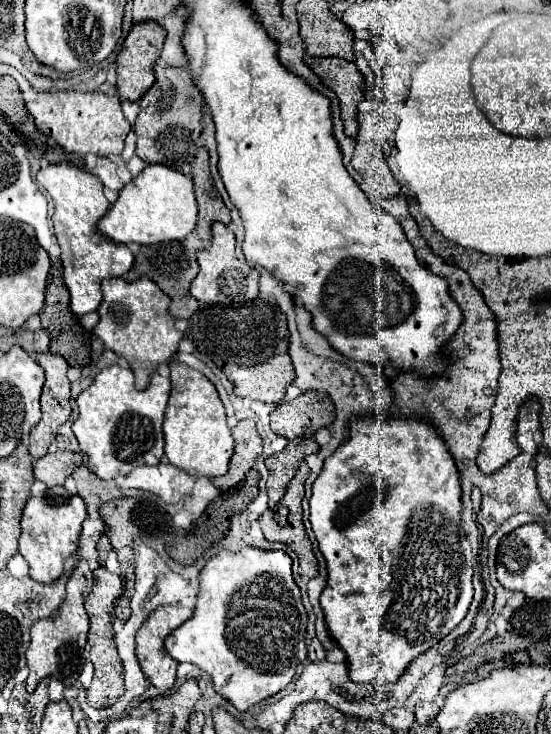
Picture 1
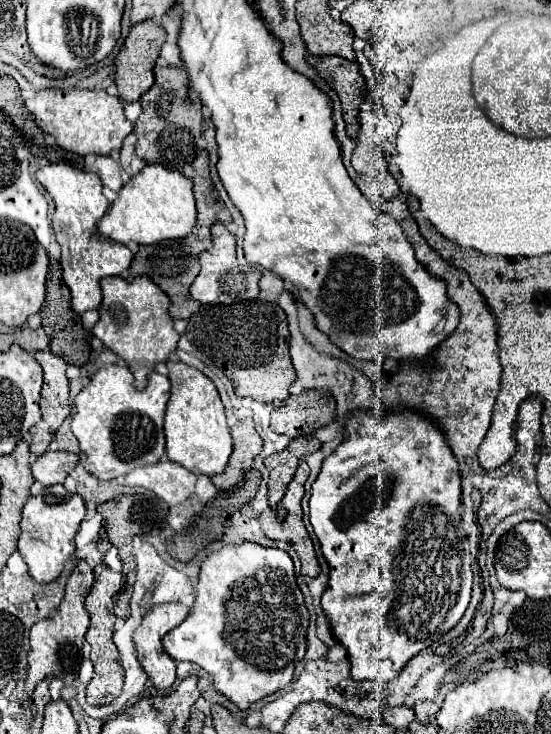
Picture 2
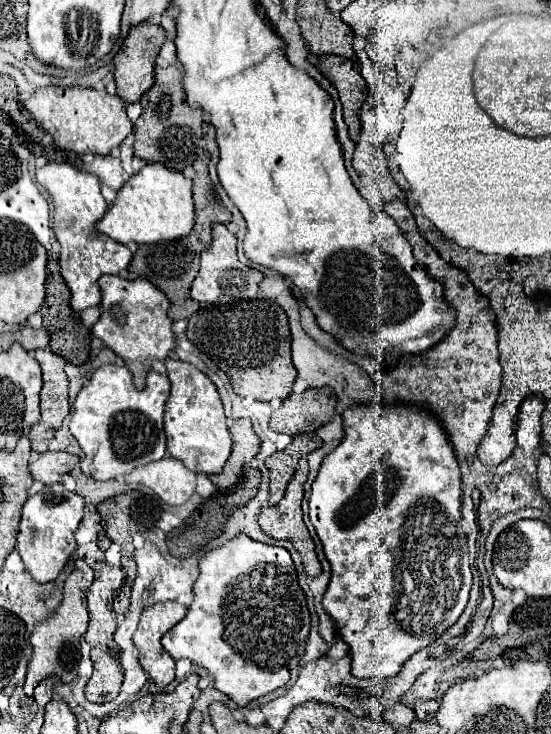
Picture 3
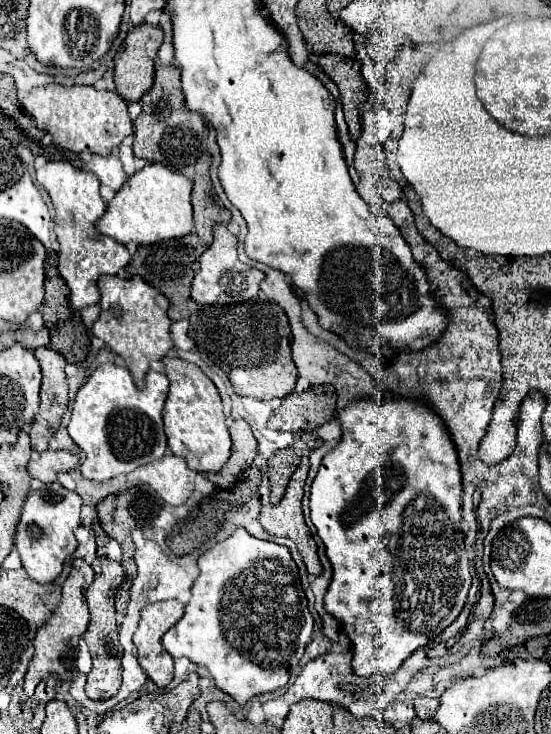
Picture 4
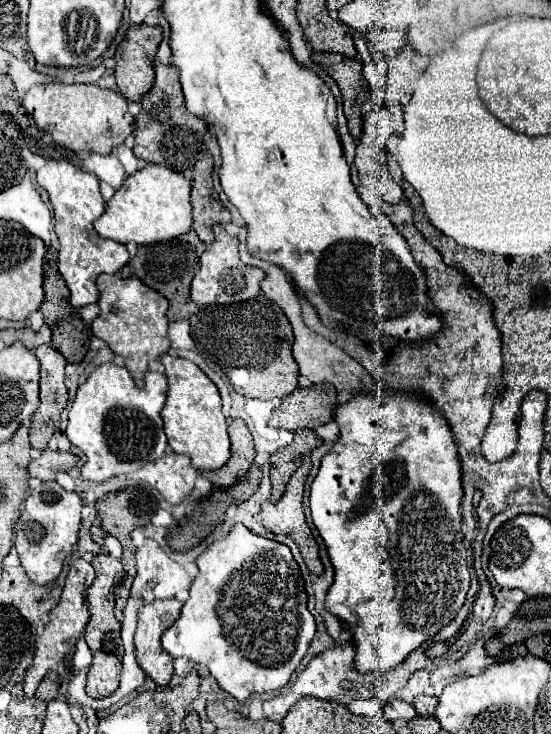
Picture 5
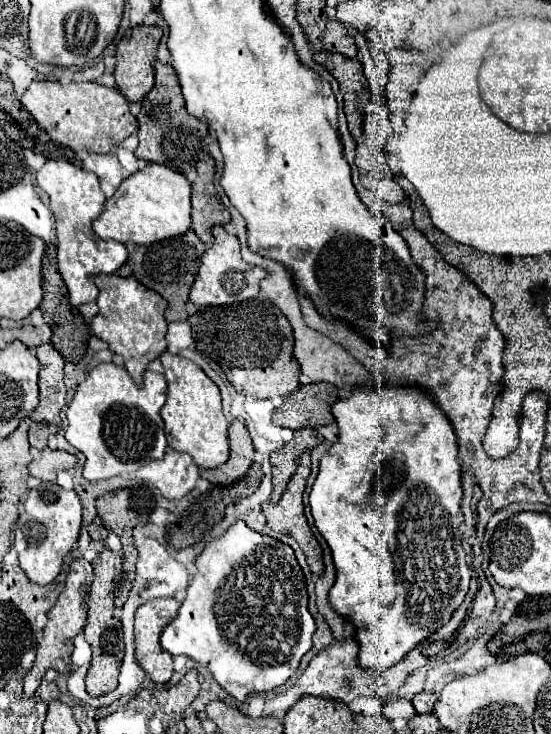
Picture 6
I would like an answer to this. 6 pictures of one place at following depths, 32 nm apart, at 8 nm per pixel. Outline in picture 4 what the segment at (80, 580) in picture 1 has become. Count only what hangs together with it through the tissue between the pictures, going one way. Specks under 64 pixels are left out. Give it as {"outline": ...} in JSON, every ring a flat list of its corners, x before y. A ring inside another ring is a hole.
{"outline":[[74,560,72,562,72,572,70,572,70,576,66,578,66,582,62,586,62,602,52,612,48,622,42,624,36,630,36,636,34,636,34,658,32,658,30,666,28,666,26,682,24,682,24,694,26,696,32,696,34,688,38,686,38,682,44,676,48,676,48,674,58,674,62,680,72,680,74,678,74,674,76,674,78,640,88,628,88,606,86,606,84,594,90,588,92,580,94,580,92,566,86,564,84,560]]}

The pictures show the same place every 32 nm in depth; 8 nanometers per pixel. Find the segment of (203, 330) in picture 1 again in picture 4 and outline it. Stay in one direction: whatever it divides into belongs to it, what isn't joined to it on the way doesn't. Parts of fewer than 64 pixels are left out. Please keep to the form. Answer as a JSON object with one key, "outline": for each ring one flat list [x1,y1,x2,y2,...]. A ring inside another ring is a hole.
{"outline":[[248,300,242,304,200,308,190,316,188,336,194,340,198,352,206,354,226,372,236,394,272,400,284,398,294,390,298,370,290,356,292,334,284,310,274,302]]}

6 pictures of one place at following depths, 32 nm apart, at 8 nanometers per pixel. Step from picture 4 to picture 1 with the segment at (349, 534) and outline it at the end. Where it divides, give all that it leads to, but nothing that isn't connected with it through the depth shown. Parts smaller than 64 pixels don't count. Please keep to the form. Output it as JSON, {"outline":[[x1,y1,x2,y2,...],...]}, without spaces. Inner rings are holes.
{"outline":[[374,416,359,417,350,422,350,438,324,462,320,476,314,482,312,498,310,498,310,522,314,536,318,540,318,548,326,558,328,584,320,594,320,606,324,612,326,626,334,638,334,642,346,652,348,676,352,682,396,682,402,672,426,650,438,644,444,636,448,636,466,616,468,606,472,602,472,548,466,534,460,530,460,480,454,458,450,456,444,440,434,430,432,424,422,422,418,418,378,419]]}

